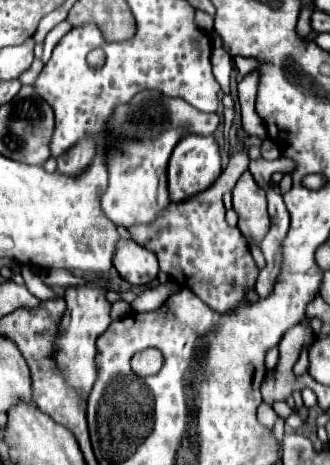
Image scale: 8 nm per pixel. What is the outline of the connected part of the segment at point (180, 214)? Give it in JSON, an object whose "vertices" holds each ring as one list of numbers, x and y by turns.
{"vertices":[[249,137,245,147,231,157,227,169,209,189,185,201,169,203,163,211,159,211,159,217,153,223,127,227,133,241,157,255,159,269,171,275,171,281,189,287,197,293,201,301,221,313,235,309,235,305,245,297,245,289,253,287,259,275,245,237,239,233,237,227,231,227,225,221,223,193,233,189,239,175,247,171,249,149,261,147,261,143,261,137]]}

